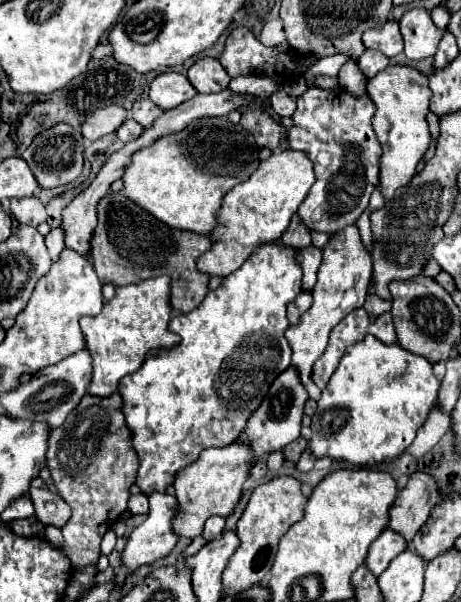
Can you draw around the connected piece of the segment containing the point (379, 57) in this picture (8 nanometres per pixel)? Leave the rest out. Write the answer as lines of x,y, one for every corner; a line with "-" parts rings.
366,49
366,51
362,53
362,57
358,59
358,67
360,67
360,71
362,71
368,79
374,77
378,71
386,69
388,63
390,63
390,59
384,57
384,53
372,51
372,49

